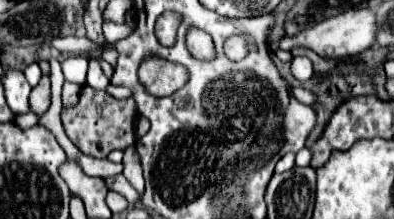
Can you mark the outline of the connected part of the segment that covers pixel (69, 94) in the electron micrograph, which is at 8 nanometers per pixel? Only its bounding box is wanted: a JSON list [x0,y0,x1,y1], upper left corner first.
[63,83,81,107]

